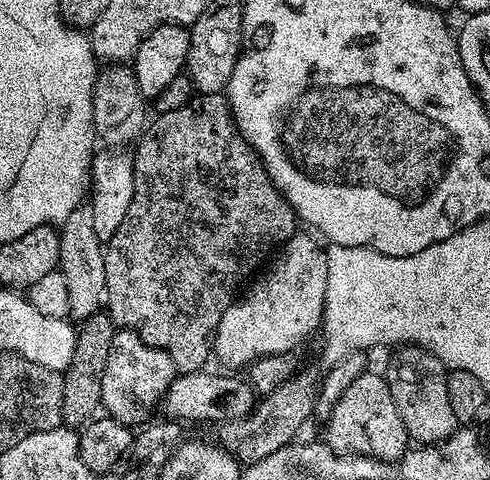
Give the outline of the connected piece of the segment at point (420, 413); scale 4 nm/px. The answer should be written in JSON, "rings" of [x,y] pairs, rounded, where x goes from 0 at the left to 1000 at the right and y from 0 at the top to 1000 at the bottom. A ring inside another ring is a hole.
{"rings":[[[869,748],[829,750],[808,760],[804,777],[792,783],[800,829],[808,838],[808,854],[816,854],[831,910],[855,927],[898,925],[939,890],[922,854],[922,829],[914,829],[914,769],[890,748]]]}

